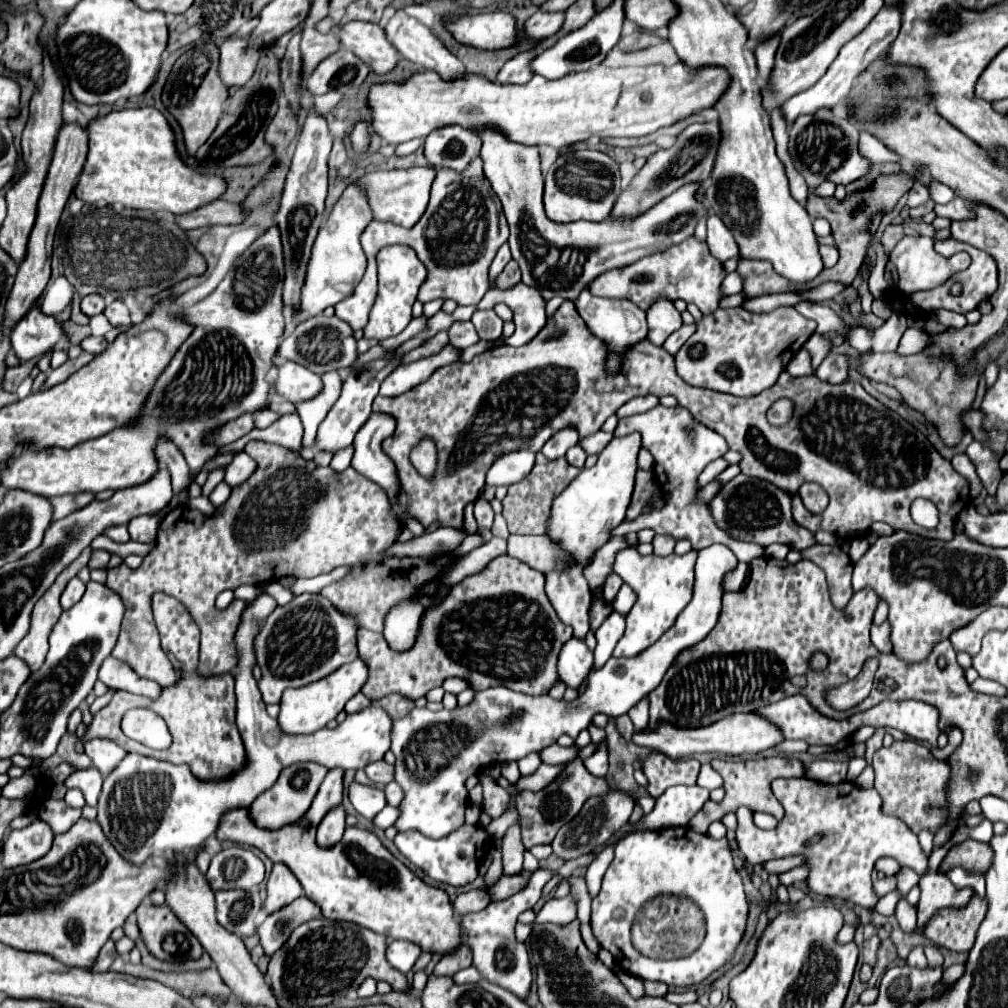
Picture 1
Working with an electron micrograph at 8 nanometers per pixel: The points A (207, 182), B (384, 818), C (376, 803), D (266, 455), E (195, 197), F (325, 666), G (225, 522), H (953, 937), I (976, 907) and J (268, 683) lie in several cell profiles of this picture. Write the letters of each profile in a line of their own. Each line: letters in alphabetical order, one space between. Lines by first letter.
A E
B
C
D G
F J
H I

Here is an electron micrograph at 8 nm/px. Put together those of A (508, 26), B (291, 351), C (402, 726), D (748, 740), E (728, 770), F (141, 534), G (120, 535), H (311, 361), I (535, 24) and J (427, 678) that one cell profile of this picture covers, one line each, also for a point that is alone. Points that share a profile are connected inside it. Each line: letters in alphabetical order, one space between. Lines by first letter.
A
B H
C
D
E
F
G
I
J

